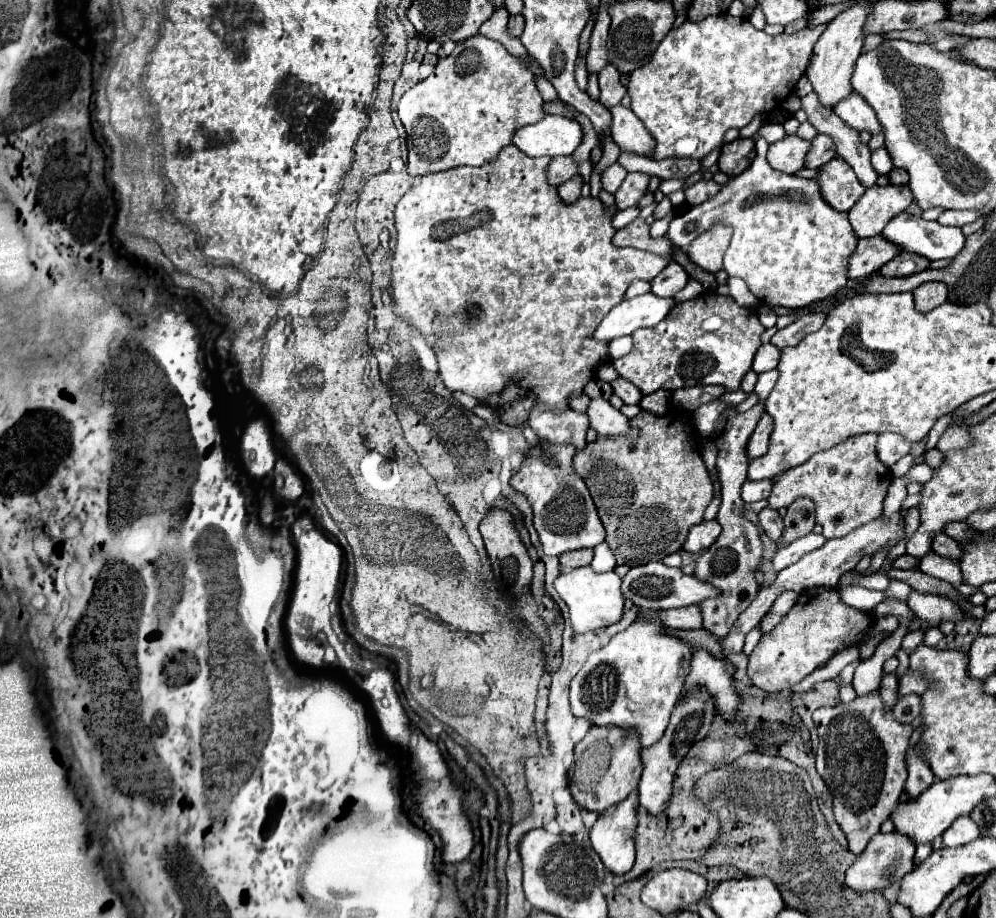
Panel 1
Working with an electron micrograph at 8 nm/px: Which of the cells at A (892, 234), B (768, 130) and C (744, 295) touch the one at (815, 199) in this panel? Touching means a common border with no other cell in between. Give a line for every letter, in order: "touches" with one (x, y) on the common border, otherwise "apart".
A: apart
B: touches (763, 138)
C: touches (746, 286)

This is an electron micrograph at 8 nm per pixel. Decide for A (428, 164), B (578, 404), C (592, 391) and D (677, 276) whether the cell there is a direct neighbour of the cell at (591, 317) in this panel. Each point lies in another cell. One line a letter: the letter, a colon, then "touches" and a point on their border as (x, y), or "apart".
A: touches (468, 165)
B: touches (569, 397)
C: touches (587, 383)
D: touches (660, 271)

